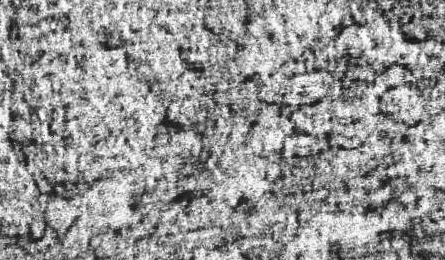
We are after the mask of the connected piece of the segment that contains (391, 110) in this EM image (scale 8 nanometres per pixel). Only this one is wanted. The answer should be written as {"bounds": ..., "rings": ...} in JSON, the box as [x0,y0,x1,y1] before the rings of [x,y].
{"bounds":[380,84,426,126],"rings":[[[398,84],[386,90],[380,98],[380,112],[408,126],[416,124],[426,112],[426,94],[414,86]]]}

